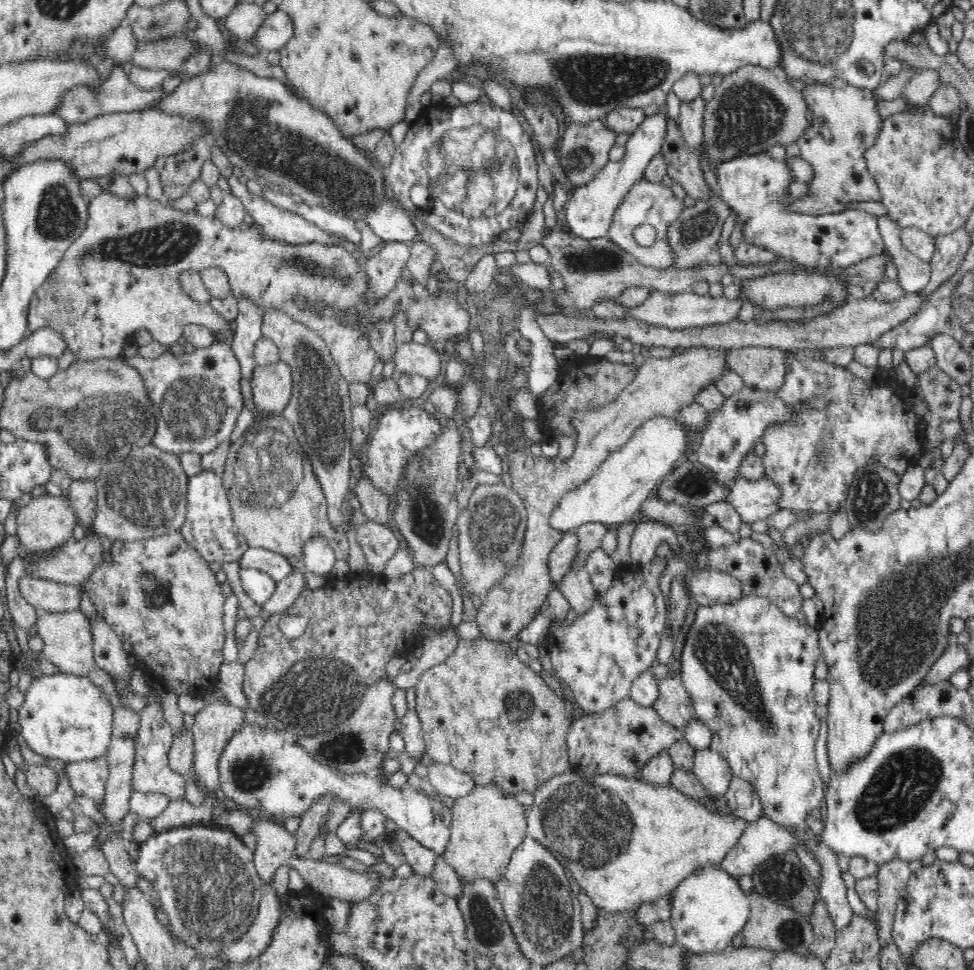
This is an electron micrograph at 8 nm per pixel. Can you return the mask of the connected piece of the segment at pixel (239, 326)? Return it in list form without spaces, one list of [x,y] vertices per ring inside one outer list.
[[[241,296],[238,299],[238,315],[235,320],[233,342],[231,345],[234,355],[240,361],[240,372],[246,380],[252,380],[254,374],[255,360],[253,350],[256,341],[263,336],[262,325],[264,310],[258,307],[256,303],[248,299],[247,296]]]

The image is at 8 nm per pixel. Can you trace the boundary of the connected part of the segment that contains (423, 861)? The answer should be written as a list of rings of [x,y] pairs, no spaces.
[[[402,829],[393,832],[391,840],[396,841],[401,846],[401,852],[405,855],[405,860],[411,865],[415,874],[423,877],[431,876],[438,854],[422,846]]]

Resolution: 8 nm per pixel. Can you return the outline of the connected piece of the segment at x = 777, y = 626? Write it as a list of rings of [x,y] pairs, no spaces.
[[[746,595],[742,596],[742,600],[736,600],[736,602],[733,603],[714,603],[712,605],[698,607],[694,621],[686,634],[686,640],[683,642],[683,646],[684,648],[682,648],[681,655],[681,679],[687,693],[690,695],[690,700],[694,707],[695,718],[700,722],[703,722],[705,726],[710,729],[712,738],[709,747],[717,750],[720,753],[720,756],[723,756],[723,758],[726,759],[726,762],[730,765],[731,771],[733,772],[733,776],[742,778],[742,780],[746,780],[748,784],[754,786],[754,790],[758,793],[762,804],[763,812],[765,813],[764,816],[778,823],[778,825],[789,827],[790,832],[796,833],[799,842],[809,842],[802,843],[801,846],[804,846],[804,849],[808,849],[810,853],[814,853],[816,859],[820,861],[820,888],[818,888],[817,895],[826,903],[826,908],[828,909],[828,913],[830,913],[830,918],[835,925],[835,929],[846,928],[846,926],[850,924],[854,912],[846,897],[846,894],[848,894],[846,890],[848,890],[848,888],[844,885],[844,881],[842,880],[843,875],[840,871],[838,860],[836,859],[837,853],[822,843],[821,840],[819,840],[819,836],[812,833],[812,830],[809,829],[806,824],[806,816],[819,808],[818,804],[822,802],[825,796],[825,792],[822,791],[822,788],[824,788],[822,777],[820,777],[820,773],[818,772],[814,754],[814,746],[816,746],[816,739],[818,739],[820,725],[822,724],[822,722],[820,722],[820,715],[823,714],[821,712],[823,709],[816,703],[816,699],[814,699],[812,692],[813,684],[815,683],[814,666],[816,666],[816,662],[818,662],[818,659],[821,656],[816,627],[800,624],[796,617],[786,616],[776,604],[766,598]]]

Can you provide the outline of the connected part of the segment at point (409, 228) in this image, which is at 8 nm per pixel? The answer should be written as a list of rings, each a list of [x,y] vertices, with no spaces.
[[[390,199],[378,202],[360,219],[364,220],[383,242],[395,240],[411,244],[418,240],[418,229],[410,219],[410,214]]]

